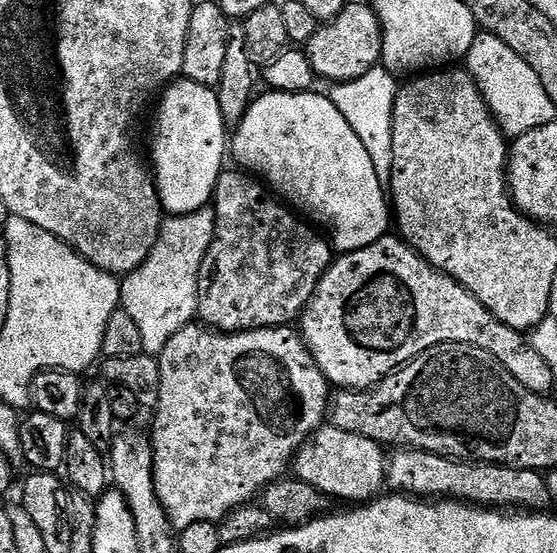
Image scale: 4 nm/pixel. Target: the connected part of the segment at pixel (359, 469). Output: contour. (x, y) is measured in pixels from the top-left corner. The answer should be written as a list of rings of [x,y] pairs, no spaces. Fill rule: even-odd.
[[[324,426],[312,432],[310,440],[299,447],[293,461],[293,472],[298,480],[309,482],[309,486],[328,498],[336,496],[339,500],[351,500],[347,502],[367,502],[384,491],[387,479],[385,448],[361,434]]]

